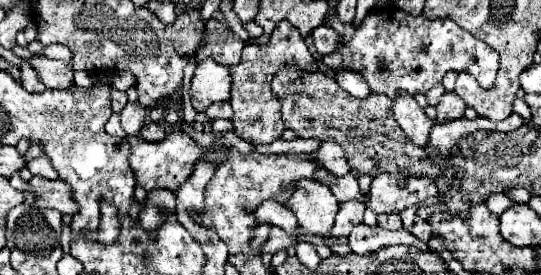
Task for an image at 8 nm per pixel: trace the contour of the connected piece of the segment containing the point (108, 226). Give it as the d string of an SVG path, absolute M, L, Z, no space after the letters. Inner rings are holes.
M102 204L102 220L100 220L100 230L98 234L92 234L90 240L96 240L96 242L102 242L102 244L112 244L118 236L118 230L120 230L120 222L118 222L118 216L116 216L116 208L110 206L110 204Z

